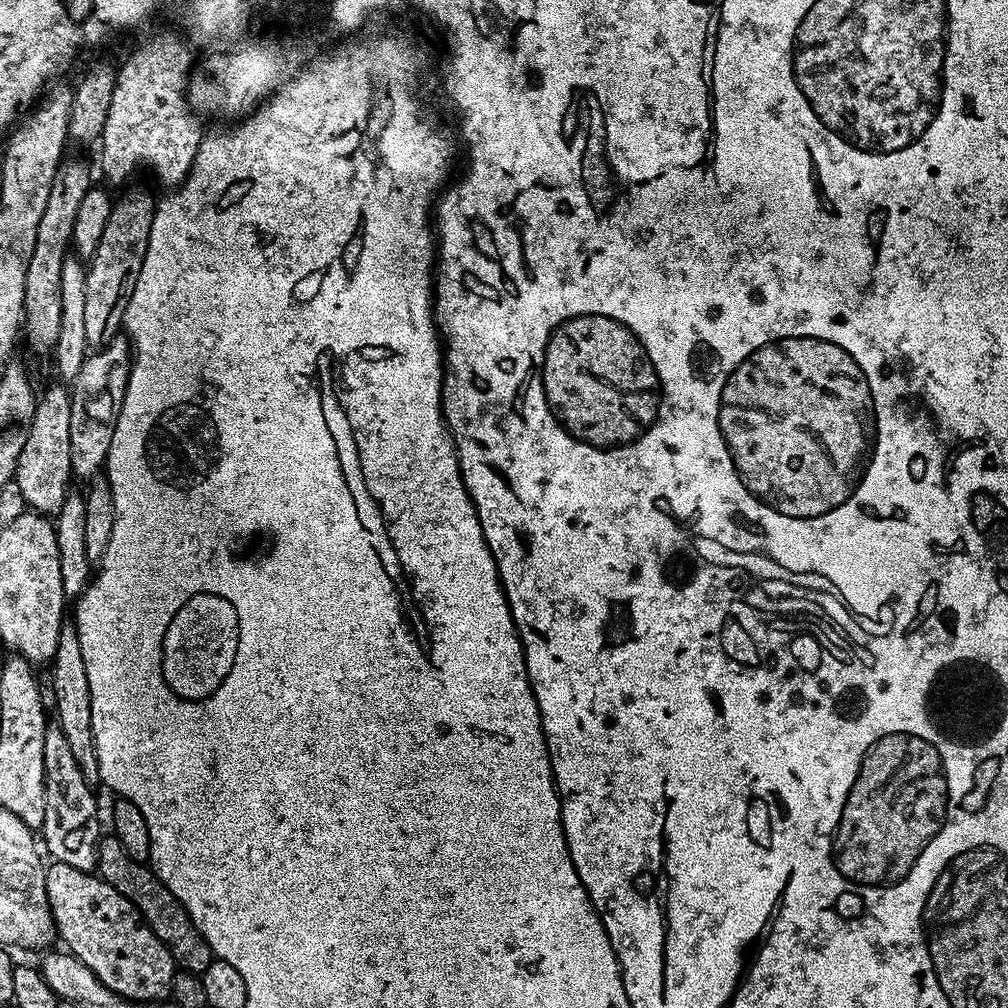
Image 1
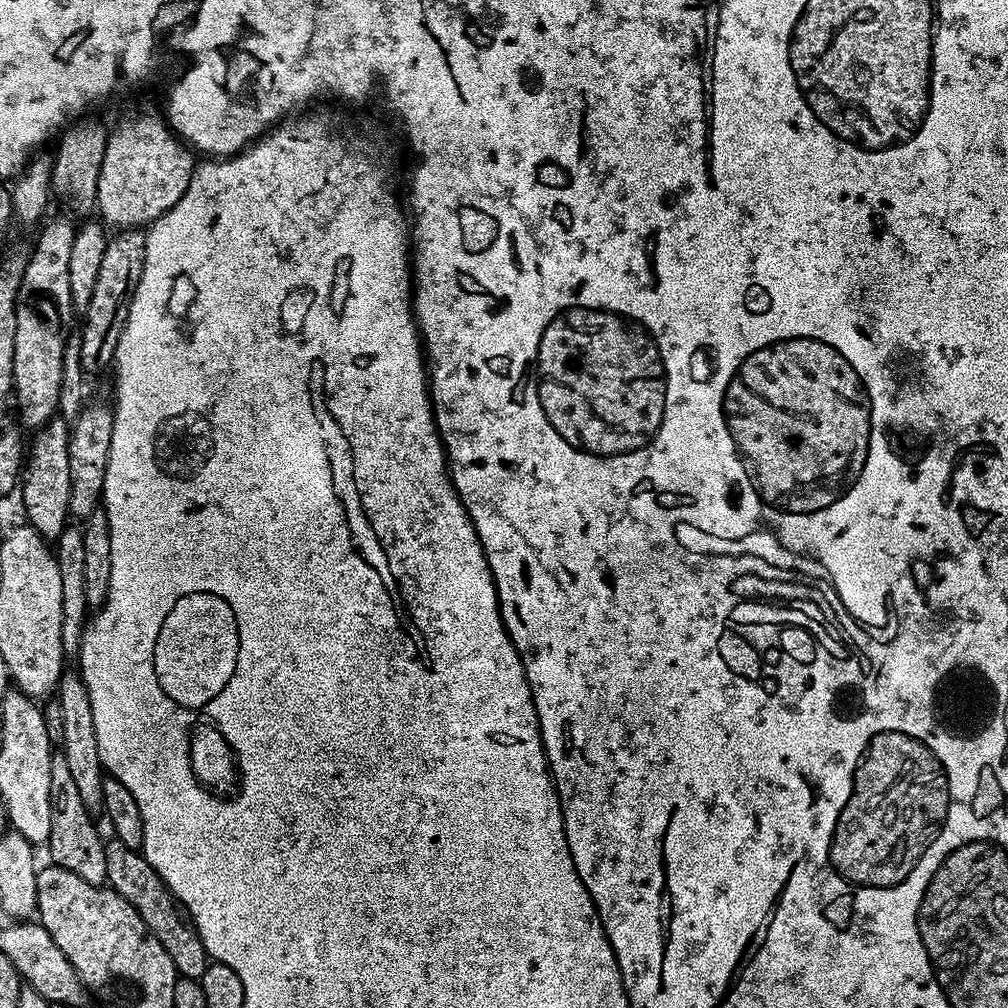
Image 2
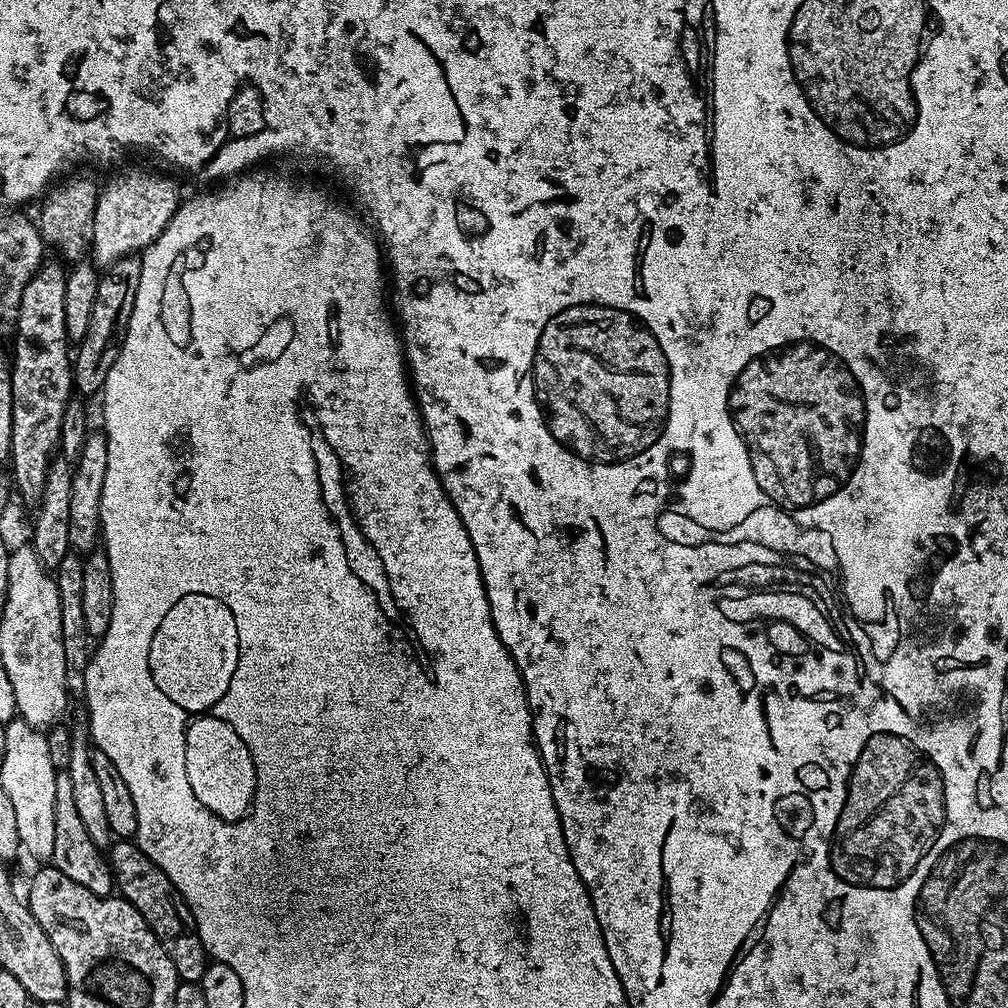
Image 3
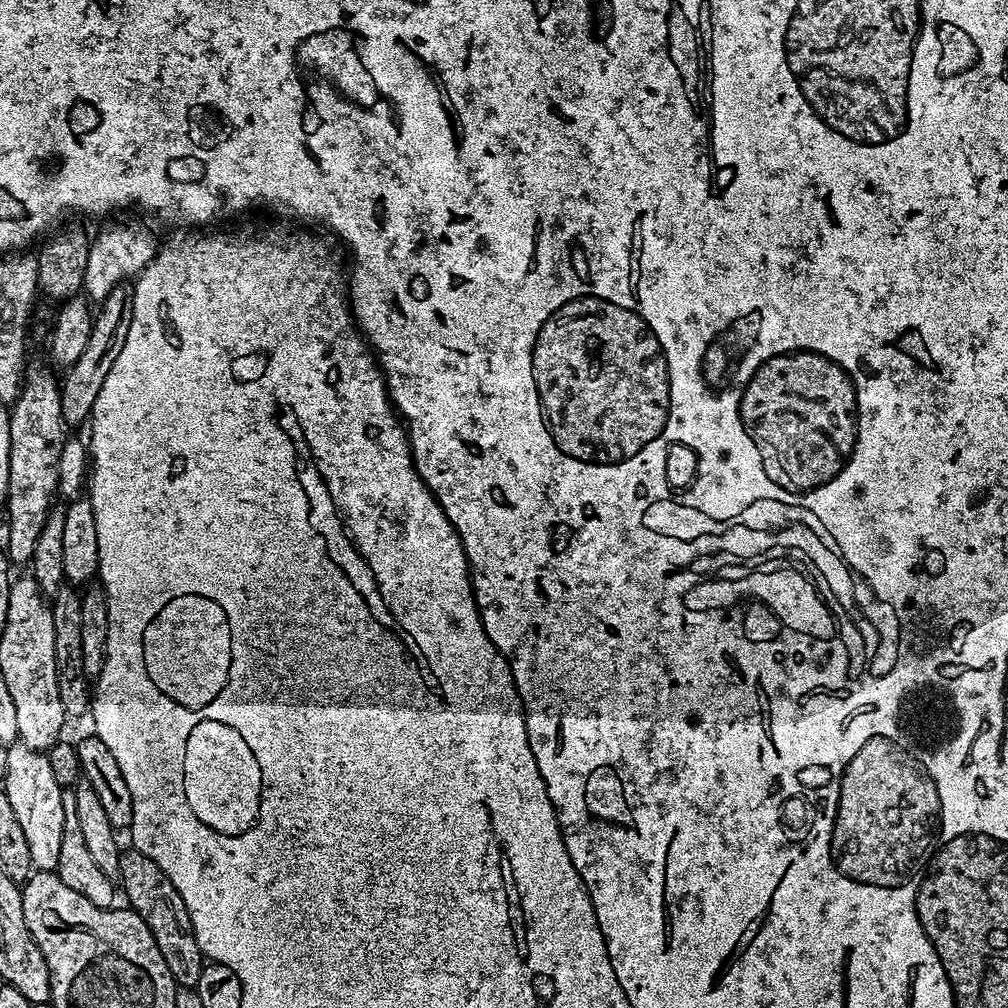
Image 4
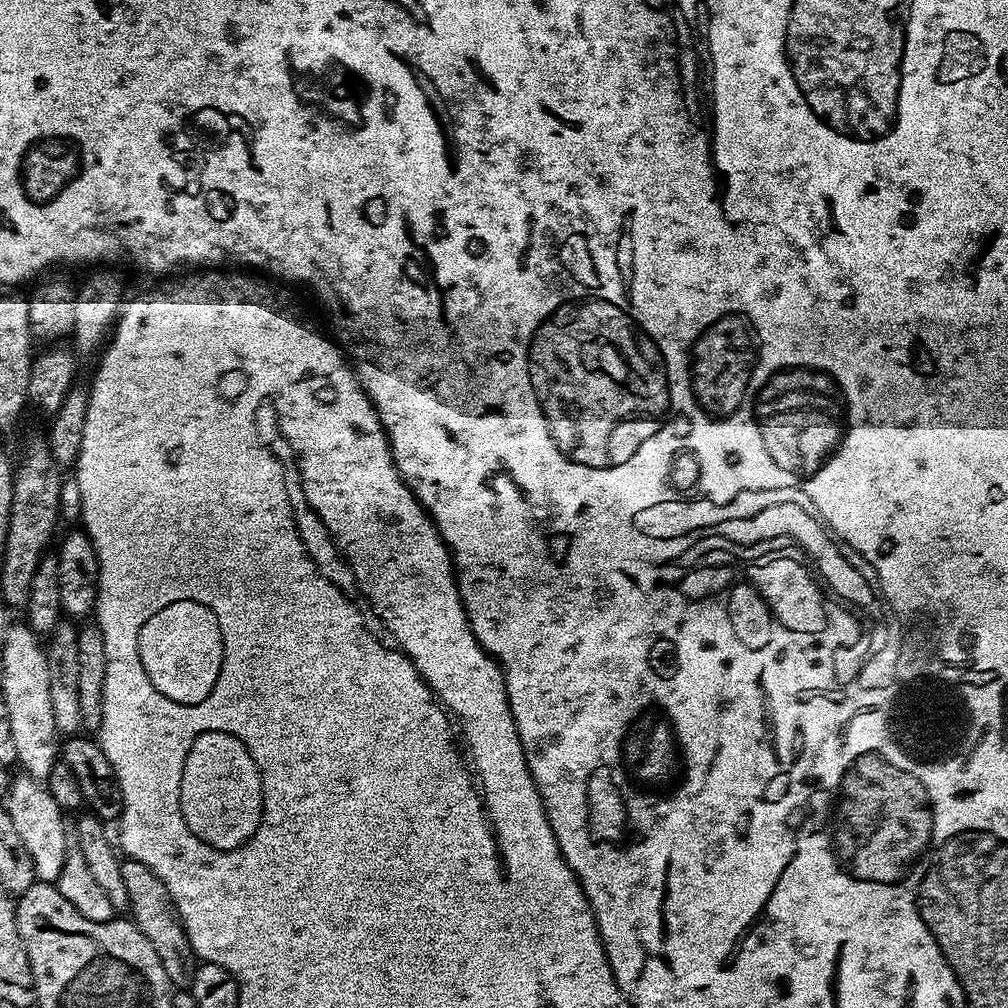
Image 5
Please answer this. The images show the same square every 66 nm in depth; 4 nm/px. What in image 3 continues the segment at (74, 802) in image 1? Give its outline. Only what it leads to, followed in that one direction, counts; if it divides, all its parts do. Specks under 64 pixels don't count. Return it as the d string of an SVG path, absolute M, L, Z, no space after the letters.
M60 770L56 774L56 789L54 790L54 854L50 861L51 867L62 870L66 878L78 882L78 886L86 886L90 894L95 896L110 896L114 892L112 869L105 853L94 842L90 842L90 834L82 823L82 817L74 807L74 789L70 787L67 771Z

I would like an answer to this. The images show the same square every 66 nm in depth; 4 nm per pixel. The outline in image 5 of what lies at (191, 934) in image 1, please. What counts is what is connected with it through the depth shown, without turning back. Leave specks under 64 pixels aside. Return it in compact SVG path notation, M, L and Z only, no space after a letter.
M127 858L121 859L120 865L131 920L138 926L138 930L142 930L142 934L146 934L150 946L154 946L154 954L158 954L162 970L166 970L166 978L172 983L173 989L191 989L198 961L190 946L190 938L184 932L180 915L176 913L176 903L170 898L170 890L166 890L162 878L158 878L158 874L150 870L150 866Z

